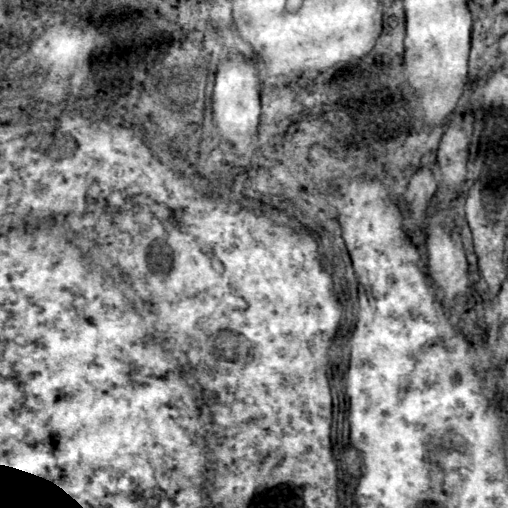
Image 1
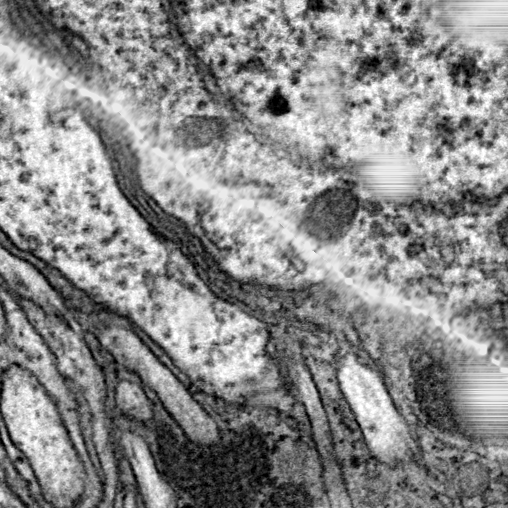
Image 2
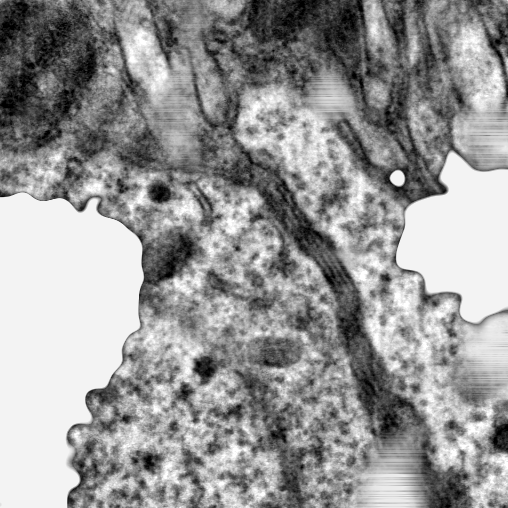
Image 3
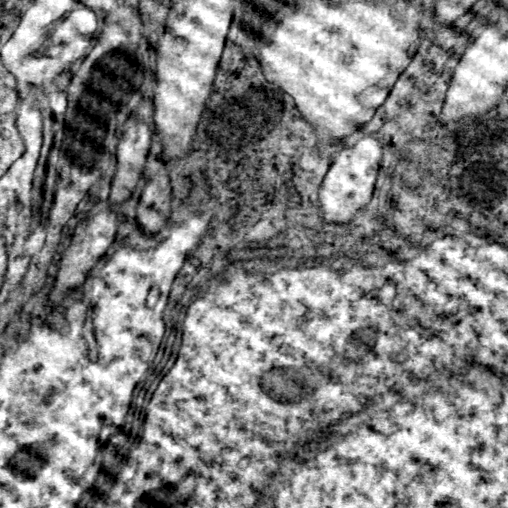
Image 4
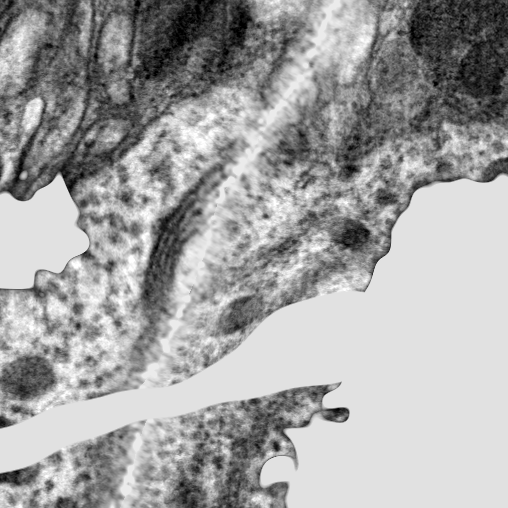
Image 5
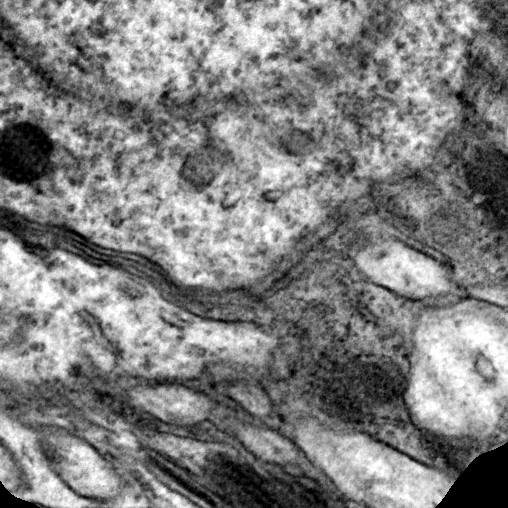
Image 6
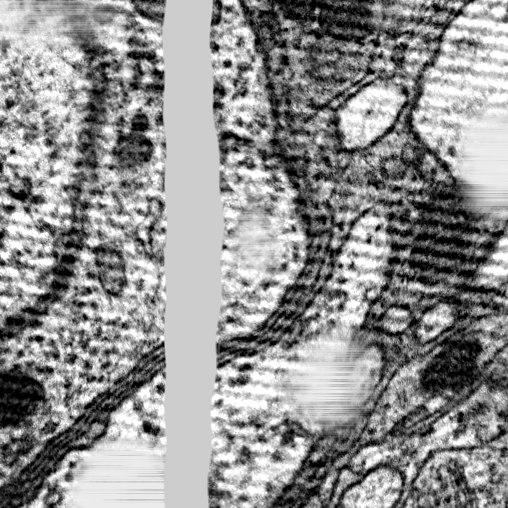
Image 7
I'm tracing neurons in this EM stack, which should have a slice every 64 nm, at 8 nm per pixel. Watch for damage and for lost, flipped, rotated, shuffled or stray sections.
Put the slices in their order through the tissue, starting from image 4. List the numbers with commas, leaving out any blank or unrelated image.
4, 6, 1, 7, 5, 3, 2

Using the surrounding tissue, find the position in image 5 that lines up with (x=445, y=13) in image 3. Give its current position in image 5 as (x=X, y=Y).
(x=51, y=2)

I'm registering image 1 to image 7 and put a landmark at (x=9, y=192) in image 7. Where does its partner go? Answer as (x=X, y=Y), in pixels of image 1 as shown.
(x=122, y=376)

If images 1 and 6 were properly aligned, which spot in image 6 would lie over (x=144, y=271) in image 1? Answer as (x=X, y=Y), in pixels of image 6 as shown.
(x=297, y=125)

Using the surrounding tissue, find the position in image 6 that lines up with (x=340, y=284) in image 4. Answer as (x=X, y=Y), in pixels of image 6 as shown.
(x=313, y=197)

